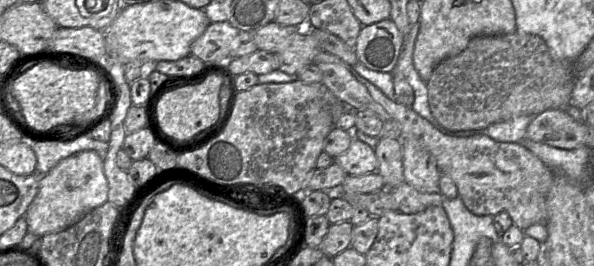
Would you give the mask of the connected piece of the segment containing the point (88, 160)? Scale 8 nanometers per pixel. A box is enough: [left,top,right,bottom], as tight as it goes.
[24,150,108,237]

